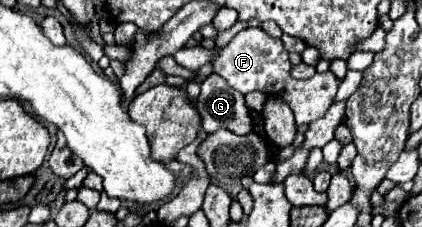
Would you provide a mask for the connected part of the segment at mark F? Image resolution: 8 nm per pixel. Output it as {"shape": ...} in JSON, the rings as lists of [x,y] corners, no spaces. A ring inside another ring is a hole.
{"shape":[[[250,26],[240,30],[224,48],[216,50],[208,50],[204,46],[192,46],[192,48],[180,48],[174,54],[176,62],[192,72],[196,72],[198,68],[202,68],[204,64],[212,64],[216,68],[216,74],[220,74],[234,90],[248,94],[248,92],[264,92],[266,96],[280,96],[294,112],[296,116],[296,124],[312,124],[314,120],[318,120],[320,116],[324,116],[324,112],[332,106],[334,98],[336,98],[336,90],[340,86],[340,80],[330,72],[316,72],[312,78],[308,80],[296,80],[290,76],[292,64],[288,60],[288,50],[284,48],[280,38],[272,38],[270,34],[266,34],[262,28],[258,26]]]}

